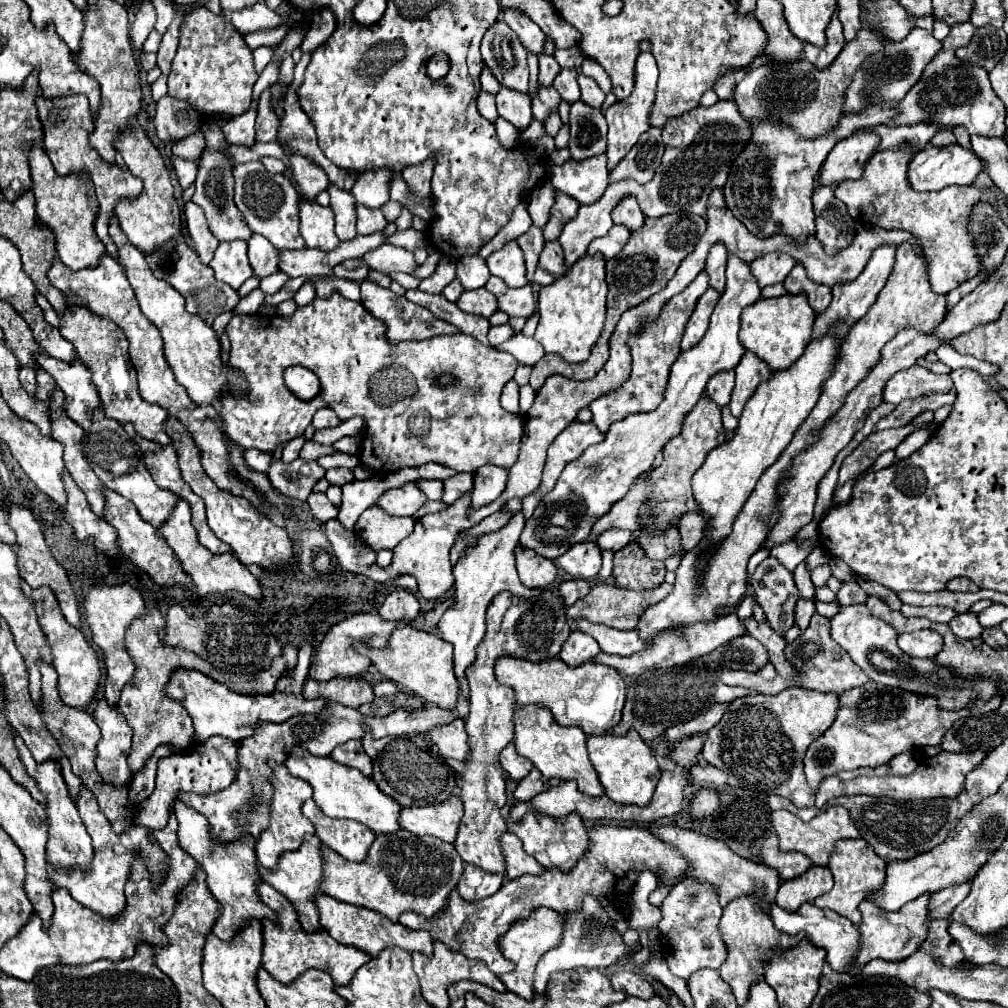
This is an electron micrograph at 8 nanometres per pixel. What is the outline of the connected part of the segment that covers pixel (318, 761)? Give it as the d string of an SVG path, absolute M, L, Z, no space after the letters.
M300 746L292 748L288 752L288 758L286 758L284 766L288 768L288 772L292 776L302 778L312 786L314 802L318 804L318 808L326 816L330 816L330 818L350 818L350 820L362 822L376 834L392 834L400 828L398 826L398 814L400 814L402 806L392 796L384 796L384 792L378 790L376 782L372 782L368 776L360 774L360 770L348 768L340 762L332 762L332 758L312 756L308 750L304 750Z

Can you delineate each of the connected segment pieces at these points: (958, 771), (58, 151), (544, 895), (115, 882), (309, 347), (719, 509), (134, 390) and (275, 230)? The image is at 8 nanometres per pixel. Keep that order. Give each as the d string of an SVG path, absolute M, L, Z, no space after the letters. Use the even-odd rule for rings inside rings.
M976 750L976 752L940 752L928 760L924 760L912 774L908 776L860 776L848 782L838 780L838 776L830 776L820 784L820 790L816 794L816 808L822 808L822 804L826 804L828 798L836 798L842 796L844 792L848 796L856 796L856 794L870 794L870 796L888 796L894 800L930 800L930 798L956 798L962 790L962 782L964 776L974 770L982 758L986 756L986 752Z
M76 94L76 96L60 96L60 98L36 98L36 108L38 108L38 118L42 122L42 130L44 130L44 150L50 156L54 168L58 174L80 174L86 172L88 176L92 176L94 182L94 192L100 204L100 212L96 218L96 234L98 238L104 242L106 252L118 260L116 254L116 246L108 234L108 220L114 214L114 206L118 200L122 198L136 198L142 192L142 182L140 178L136 178L130 170L118 166L118 164L110 164L106 160L100 158L100 154L90 146L88 138L94 130L94 114L90 110L90 104L84 96Z
M594 826L588 828L588 840L590 848L580 862L570 872L544 868L544 874L538 876L522 876L516 880L508 880L492 898L484 898L480 902L464 902L460 894L452 892L448 898L446 908L434 916L424 918L422 914L404 912L398 922L414 928L414 930L428 930L434 940L444 942L450 950L460 950L468 958L476 958L486 962L486 966L494 974L506 974L514 970L514 964L510 964L500 948L498 938L508 932L510 924L514 920L524 920L532 914L534 908L546 906L560 914L576 912L582 906L582 898L586 894L594 894L598 900L606 896L610 902L614 902L614 890L616 890L616 902L620 902L618 892L622 892L622 908L626 906L632 886L636 884L638 872L652 870L664 878L680 876L686 870L686 860L680 856L680 852L674 846L664 846L656 836L652 836L646 828L622 828L622 826ZM434 926L434 930L432 930Z
M82 786L80 788L80 796L78 796L78 812L82 816L82 820L86 822L88 830L90 830L90 836L92 836L92 846L94 846L94 858L90 862L90 868L86 870L86 874L82 872L82 868L54 868L52 864L48 864L48 880L54 884L54 886L60 886L60 888L66 888L70 890L72 898L82 902L84 906L92 908L94 912L106 916L106 918L112 918L116 916L120 910L124 910L124 904L126 904L126 898L124 898L124 884L128 880L128 874L130 874L130 862L132 862L132 854L134 852L140 852L141 855L148 856L144 858L146 865L151 866L151 860L154 860L154 868L158 866L166 866L168 858L166 854L150 840L148 836L148 828L142 828L142 826L132 826L128 830L124 830L124 834L116 836L112 830L110 830L110 822L108 818L98 810L98 804L96 804L96 798L94 794Z
M336 292L326 300L316 298L312 304L298 308L292 318L236 314L230 318L226 334L230 338L228 366L244 374L248 394L244 394L244 398L224 394L224 398L220 398L220 416L224 422L224 434L244 450L256 448L270 454L288 440L302 436L316 410L332 408L340 420L348 420L350 416L364 418L366 438L372 444L374 460L362 462L374 472L396 472L406 466L420 466L426 462L436 462L454 468L456 472L474 472L484 464L510 468L518 458L524 420L500 406L502 388L514 378L518 362L512 354L484 346L472 336L458 332L436 336L436 340L428 342L388 344L384 322L372 318L360 302L346 300ZM296 364L312 370L320 380L320 394L310 402L296 398L284 384L284 370ZM440 376L452 376L452 384L440 386Z
M818 338L808 344L804 354L790 368L772 374L768 382L760 384L752 398L746 402L734 438L714 448L706 456L702 468L694 474L694 498L700 504L700 510L708 516L706 534L712 542L720 542L732 532L732 522L756 486L758 478L770 464L778 460L782 450L790 444L796 428L800 428L800 424L818 402L822 384L832 374L832 364L838 350L840 346L836 338Z
M36 294L36 302L44 312L44 320L48 320L52 326L56 326L60 330L60 334L74 346L74 350L76 350L78 358L84 362L84 366L92 372L92 382L98 388L98 396L100 396L106 418L118 420L120 424L132 422L138 436L158 442L160 446L168 446L170 438L166 436L166 430L164 430L168 412L164 408L160 408L158 404L146 402L138 394L136 370L128 358L128 340L126 340L124 332L112 320L92 314L84 306L68 306L68 310L62 316L58 316L42 294Z
M248 162L248 164L236 164L234 166L234 202L238 206L238 210L242 212L242 216L246 218L250 230L254 234L264 236L266 240L270 240L272 246L276 246L278 250L282 248L290 248L290 250L298 250L304 248L304 240L298 232L298 194L294 190L294 186L286 180L286 176L280 174L270 174L262 162Z

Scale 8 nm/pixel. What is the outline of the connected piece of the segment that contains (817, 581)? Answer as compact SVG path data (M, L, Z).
M828 564L818 566L818 568L812 570L812 582L814 582L814 586L824 586L830 576L832 576L832 572L830 572L830 566Z

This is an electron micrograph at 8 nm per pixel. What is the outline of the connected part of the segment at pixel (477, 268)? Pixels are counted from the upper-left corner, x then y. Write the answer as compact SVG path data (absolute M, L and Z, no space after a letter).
M472 256L472 258L458 258L456 260L456 276L462 282L464 290L476 290L488 282L490 272L488 272L488 266L482 258Z

